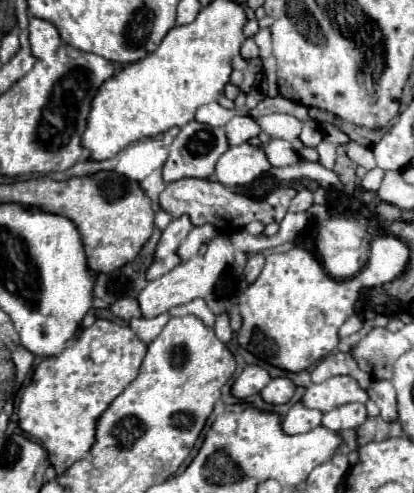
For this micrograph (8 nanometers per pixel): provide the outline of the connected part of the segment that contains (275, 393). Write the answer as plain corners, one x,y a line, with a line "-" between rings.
278,376
272,378
272,382
262,390
262,398
270,404
284,404
294,396
294,392
296,392
294,382
286,376

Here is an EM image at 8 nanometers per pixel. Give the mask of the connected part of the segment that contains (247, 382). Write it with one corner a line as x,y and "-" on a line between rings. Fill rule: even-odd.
252,364
252,366
246,366
244,372
238,376
238,380
232,386
232,394
240,400
246,400
248,396
260,392
268,382
270,382
268,370

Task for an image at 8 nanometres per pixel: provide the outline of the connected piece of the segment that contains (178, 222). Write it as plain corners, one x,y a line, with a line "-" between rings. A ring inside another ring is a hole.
178,216
174,218
168,228
162,232
162,238
160,238
160,244
158,244
158,250
156,250
156,260
162,260
166,258
170,252
176,252
180,242
186,238
186,234
194,228
194,224
190,222
190,218
184,216

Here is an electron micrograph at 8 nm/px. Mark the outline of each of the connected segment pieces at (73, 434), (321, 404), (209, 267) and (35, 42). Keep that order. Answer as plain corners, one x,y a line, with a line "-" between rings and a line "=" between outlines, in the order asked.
102,318
96,320
90,328
84,328
74,346
66,348
56,356
44,358
36,366
34,378
24,390
18,404
18,424
24,434
44,446
56,474
64,474
78,460
92,460
90,446
94,446
96,422
112,404
112,400
120,396
122,390
138,376
144,354
146,344
130,330
130,326
120,326
112,320
=
334,376
320,384
310,384
302,396
306,408
316,408
320,412
328,412
342,404
350,402
366,402
368,394
354,382
350,376
=
222,238
222,248
214,248
212,244
208,244
206,252
202,256
180,262
174,270
170,270
162,278
156,278
156,280
146,284
146,288
138,294
138,304
140,304
142,316
144,318
154,318
154,316
158,316
158,314
162,314
162,312
166,312
166,310
170,310
174,306
188,304
194,298
210,296
212,290
214,290
216,280
222,274
222,270
226,266
230,266
232,260
234,260
234,248
232,248
232,244
228,240
=
30,18
30,46
32,54
40,60
56,54
60,46
60,36
54,24
40,18

